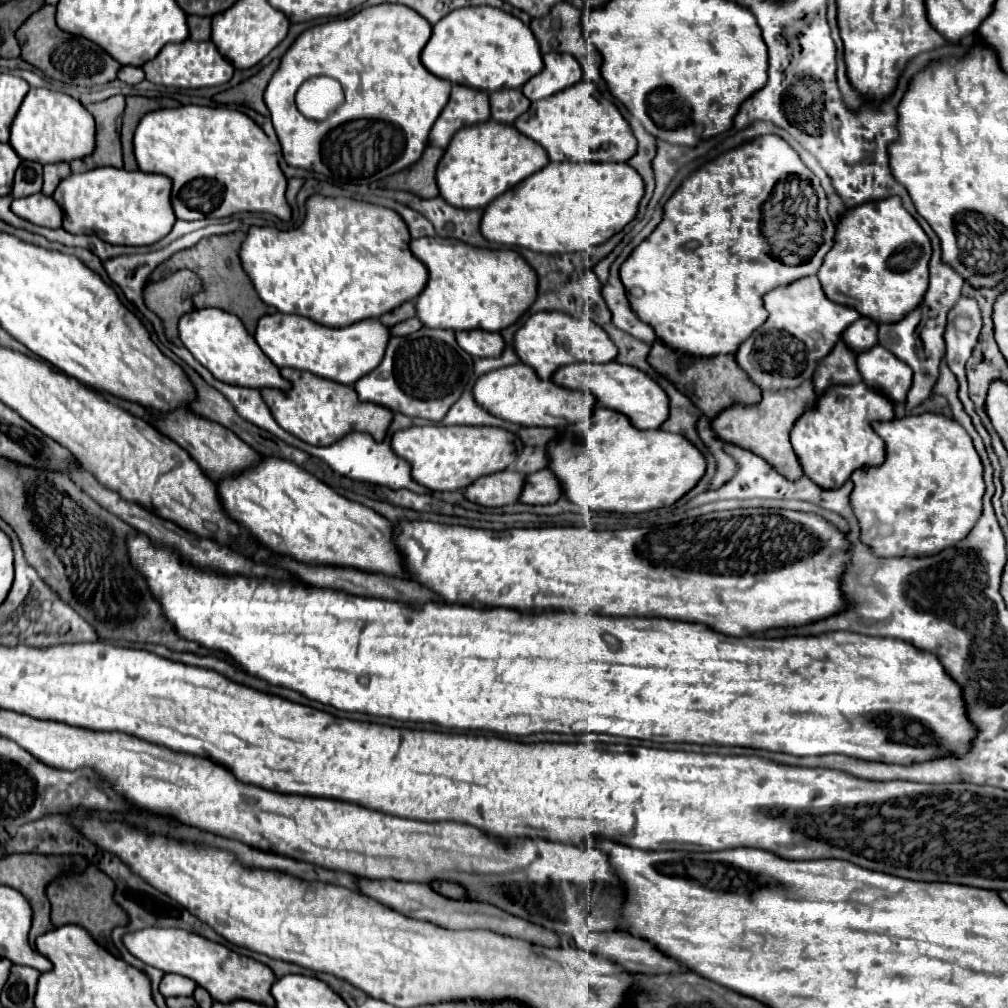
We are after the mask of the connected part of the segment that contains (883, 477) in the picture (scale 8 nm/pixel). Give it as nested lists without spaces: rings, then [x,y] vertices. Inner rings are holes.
[[[938,414],[904,416],[890,422],[874,422],[874,432],[886,442],[886,460],[876,468],[862,468],[852,474],[854,490],[850,506],[860,526],[860,540],[880,558],[922,558],[934,556],[960,542],[982,514],[984,466],[968,432],[950,418]]]

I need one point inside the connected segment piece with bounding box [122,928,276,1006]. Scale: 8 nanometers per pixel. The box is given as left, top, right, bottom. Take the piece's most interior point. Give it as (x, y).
(228, 976)

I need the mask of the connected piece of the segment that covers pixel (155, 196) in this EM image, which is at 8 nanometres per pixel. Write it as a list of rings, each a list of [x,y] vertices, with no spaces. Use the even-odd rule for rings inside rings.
[[[102,166],[82,174],[70,174],[64,178],[52,198],[64,212],[62,228],[70,234],[94,234],[108,244],[124,246],[148,246],[164,238],[176,216],[170,204],[172,182],[162,174],[126,172],[124,168]]]

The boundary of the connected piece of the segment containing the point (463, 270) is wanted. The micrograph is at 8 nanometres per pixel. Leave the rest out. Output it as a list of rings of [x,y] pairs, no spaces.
[[[440,236],[412,240],[410,250],[428,268],[428,282],[424,290],[414,298],[416,318],[426,328],[446,328],[454,332],[478,328],[486,332],[498,332],[514,324],[536,298],[536,274],[514,250],[482,250],[460,240]]]

